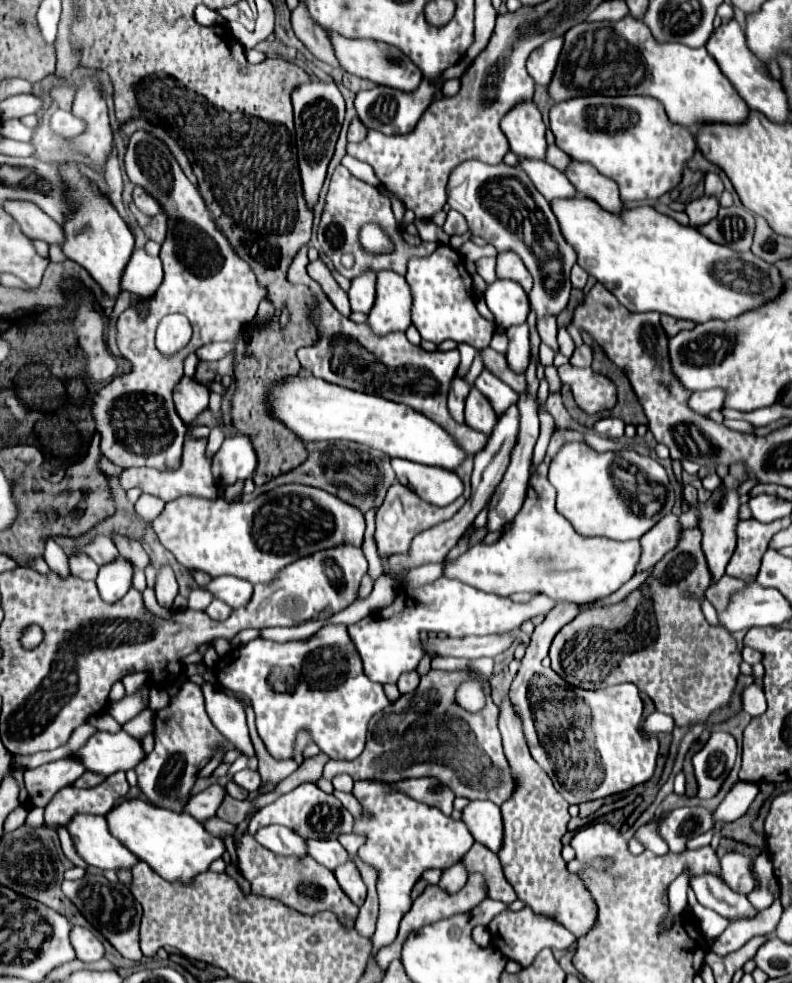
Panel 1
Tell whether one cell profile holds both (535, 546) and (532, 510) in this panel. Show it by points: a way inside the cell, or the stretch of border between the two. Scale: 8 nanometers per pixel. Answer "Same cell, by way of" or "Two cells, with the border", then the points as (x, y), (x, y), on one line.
Same cell, by way of (529, 529)

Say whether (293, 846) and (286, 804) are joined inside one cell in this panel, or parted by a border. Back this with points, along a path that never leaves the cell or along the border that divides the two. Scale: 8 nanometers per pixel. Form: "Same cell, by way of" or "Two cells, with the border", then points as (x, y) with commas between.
Two cells, with the border (253, 835), (259, 830), (259, 827), (282, 825), (287, 826), (290, 830), (294, 830), (296, 834), (305, 839)

